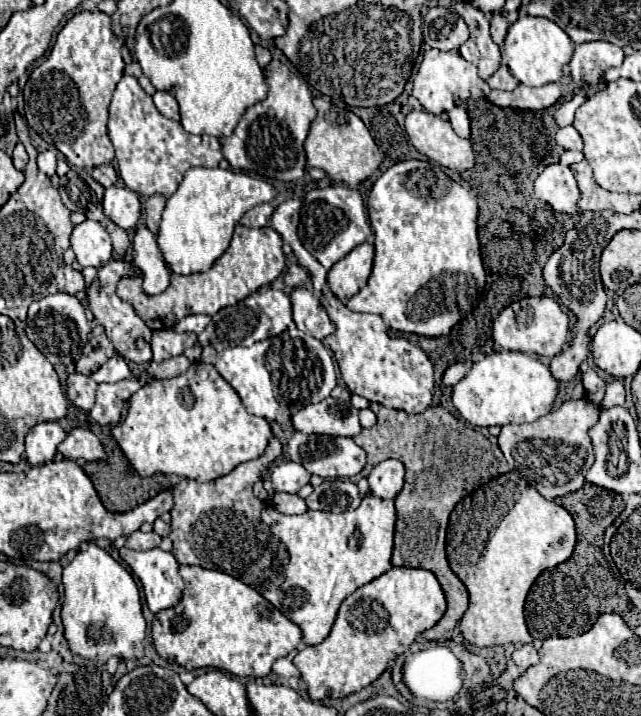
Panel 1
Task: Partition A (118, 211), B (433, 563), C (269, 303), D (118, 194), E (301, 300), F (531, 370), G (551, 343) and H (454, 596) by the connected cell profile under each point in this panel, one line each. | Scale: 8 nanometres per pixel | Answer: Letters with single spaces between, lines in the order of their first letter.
A D
B H
C
E
F
G

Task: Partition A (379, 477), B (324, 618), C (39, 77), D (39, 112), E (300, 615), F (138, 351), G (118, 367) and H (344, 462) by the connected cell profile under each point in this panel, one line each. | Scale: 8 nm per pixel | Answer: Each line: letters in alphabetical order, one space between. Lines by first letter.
A
B E
C D
F
G
H

